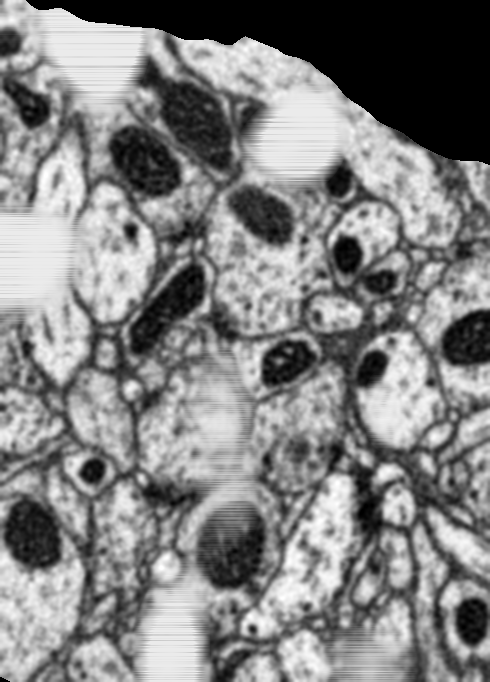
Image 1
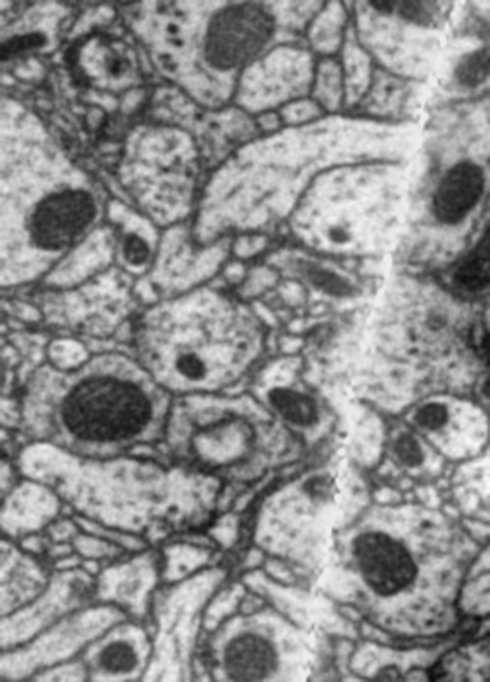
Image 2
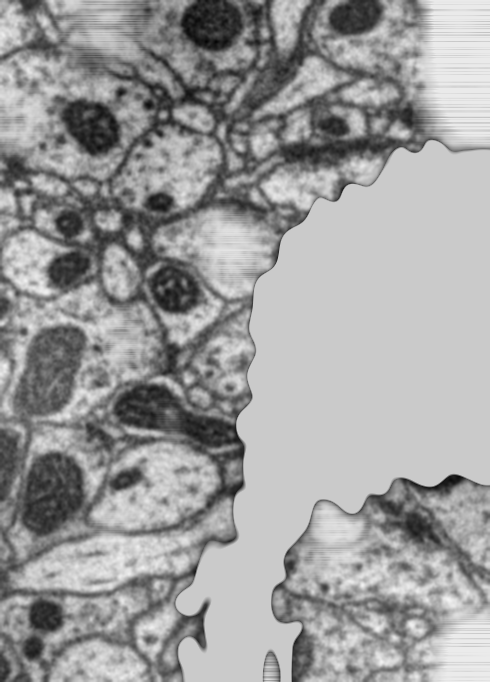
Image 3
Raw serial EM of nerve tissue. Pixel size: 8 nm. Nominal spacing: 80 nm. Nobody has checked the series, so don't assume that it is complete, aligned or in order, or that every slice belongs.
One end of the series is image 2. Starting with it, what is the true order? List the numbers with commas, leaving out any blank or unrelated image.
2, 1, 3

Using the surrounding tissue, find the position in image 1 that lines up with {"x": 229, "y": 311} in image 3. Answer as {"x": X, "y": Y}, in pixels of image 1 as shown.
{"x": 247, "y": 398}

